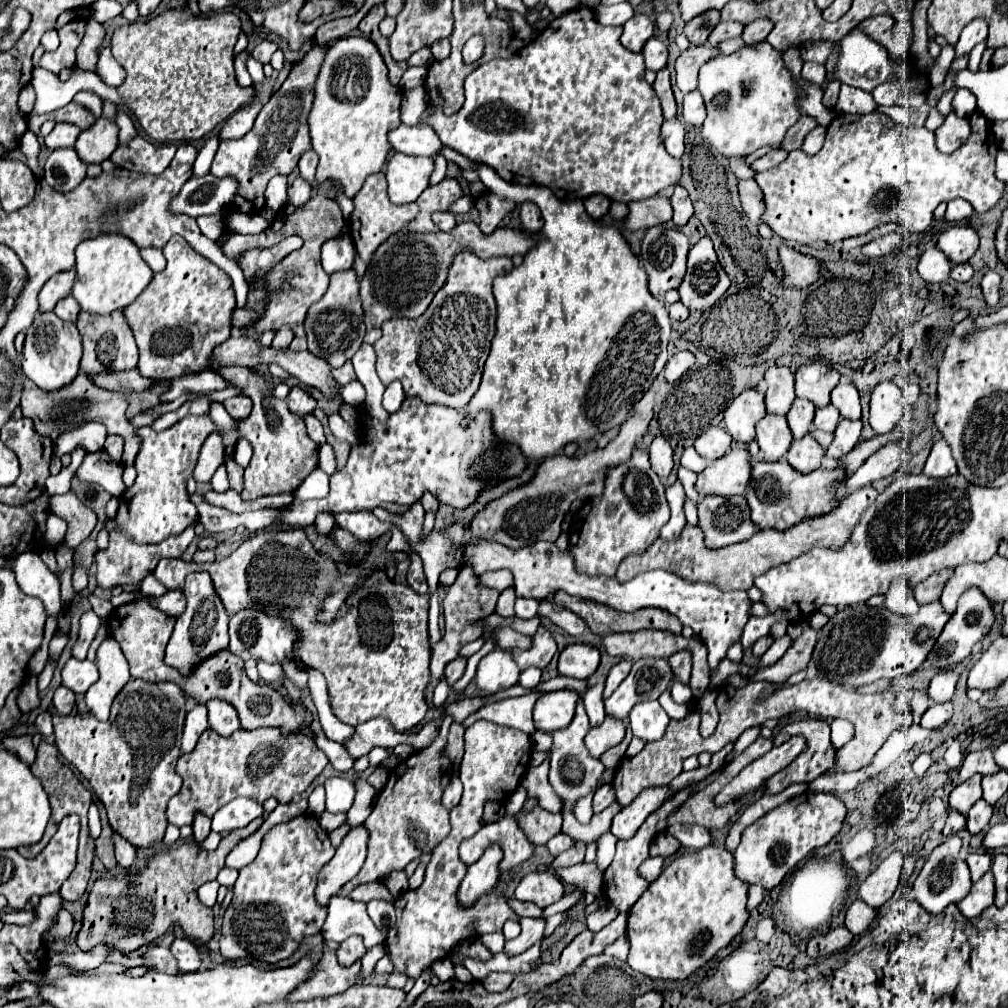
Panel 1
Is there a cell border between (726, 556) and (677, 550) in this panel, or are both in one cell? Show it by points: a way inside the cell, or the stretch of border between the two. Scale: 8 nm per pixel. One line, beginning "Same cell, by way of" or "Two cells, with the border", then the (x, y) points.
Same cell, by way of (701, 556)

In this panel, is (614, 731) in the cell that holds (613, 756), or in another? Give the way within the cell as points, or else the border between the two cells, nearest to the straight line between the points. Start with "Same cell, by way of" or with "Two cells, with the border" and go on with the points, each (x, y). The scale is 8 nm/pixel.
Two cells, with the border (599, 759), (602, 754), (604, 754), (609, 749), (616, 747), (623, 741), (623, 739), (625, 738), (626, 723)

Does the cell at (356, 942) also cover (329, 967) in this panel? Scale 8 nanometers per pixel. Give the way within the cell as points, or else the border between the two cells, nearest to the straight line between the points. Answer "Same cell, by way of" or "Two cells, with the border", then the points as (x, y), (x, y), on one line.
Two cells, with the border (337, 952), (337, 960), (340, 962), (340, 965), (349, 967), (350, 965), (353, 965), (357, 960), (360, 960)

